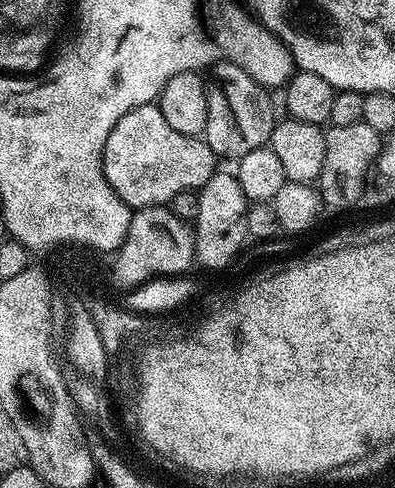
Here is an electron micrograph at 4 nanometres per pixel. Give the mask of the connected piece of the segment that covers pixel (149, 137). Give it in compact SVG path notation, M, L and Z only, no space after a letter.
M156 103L130 109L106 137L104 177L127 207L162 207L179 195L199 192L218 170L218 157L200 137L177 133Z

